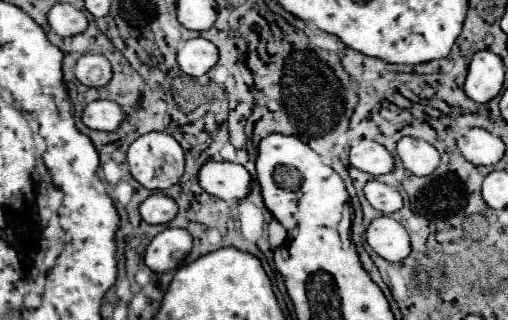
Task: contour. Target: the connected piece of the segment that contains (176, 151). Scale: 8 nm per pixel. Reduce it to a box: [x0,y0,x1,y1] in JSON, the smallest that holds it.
[127,133,183,191]

